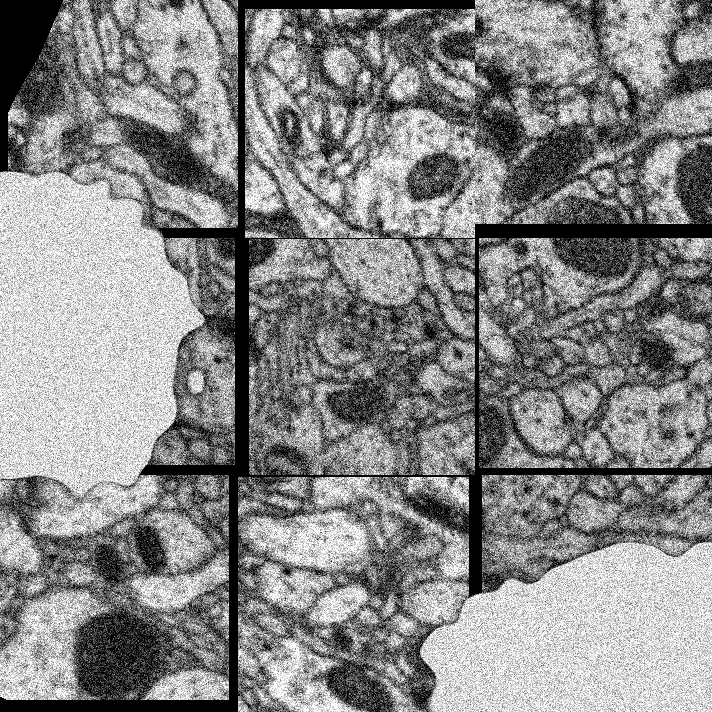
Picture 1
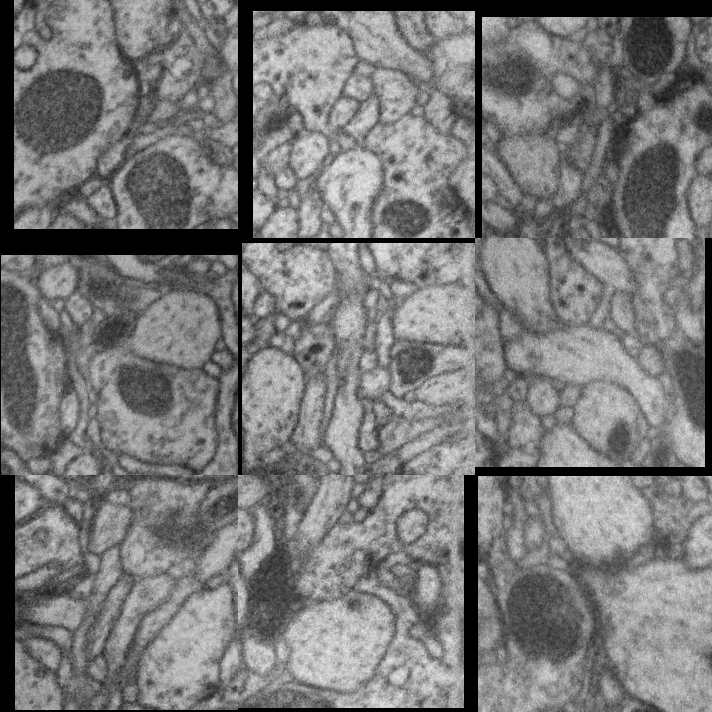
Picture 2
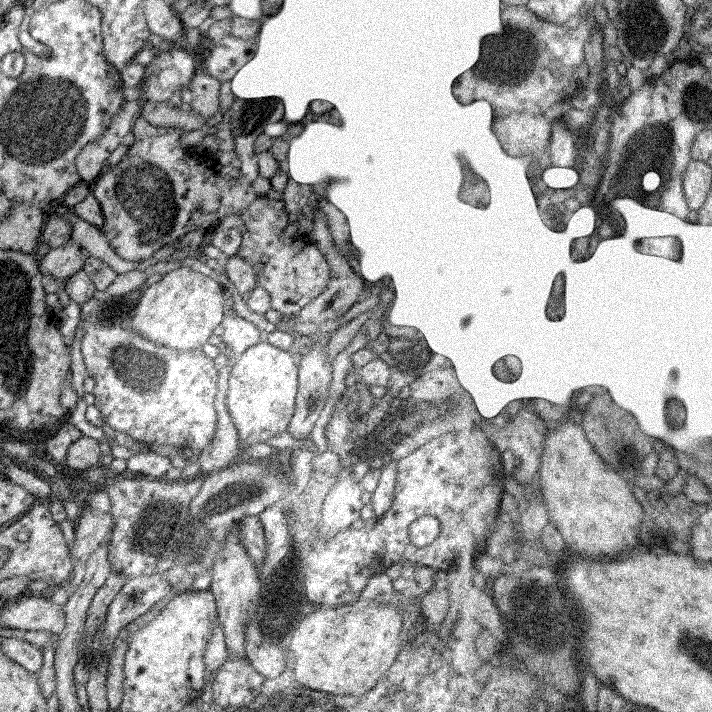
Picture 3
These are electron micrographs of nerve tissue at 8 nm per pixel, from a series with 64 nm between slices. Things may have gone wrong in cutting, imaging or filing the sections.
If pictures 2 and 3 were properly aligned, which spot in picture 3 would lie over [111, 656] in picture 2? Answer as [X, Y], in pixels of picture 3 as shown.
[96, 658]

